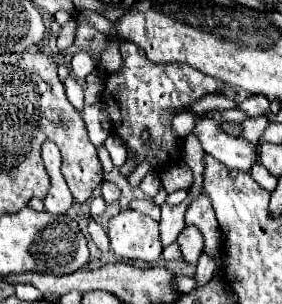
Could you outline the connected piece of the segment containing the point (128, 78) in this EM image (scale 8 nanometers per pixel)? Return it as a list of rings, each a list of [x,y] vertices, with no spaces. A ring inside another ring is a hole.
[[[121,44],[121,56],[123,56],[123,68],[117,74],[111,74],[105,78],[105,92],[103,100],[109,106],[109,114],[113,118],[115,134],[125,140],[125,146],[129,152],[133,152],[139,162],[147,158],[151,166],[167,166],[177,158],[179,146],[175,144],[179,138],[171,132],[171,118],[173,110],[179,110],[185,104],[195,102],[203,94],[219,92],[225,84],[219,80],[201,74],[199,70],[185,68],[181,64],[153,64],[147,60],[145,52],[137,48],[135,44]],[[113,100],[117,106],[113,106]],[[141,130],[151,130],[151,144],[141,144]]]

